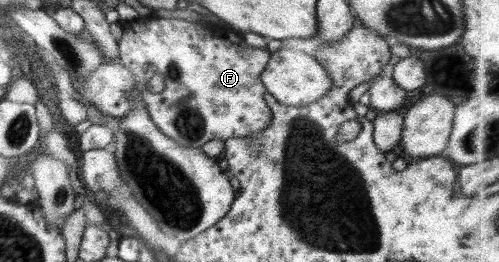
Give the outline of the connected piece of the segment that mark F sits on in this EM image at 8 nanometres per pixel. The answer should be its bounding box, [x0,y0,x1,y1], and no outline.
[118,17,272,149]

